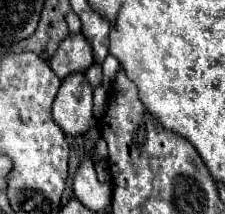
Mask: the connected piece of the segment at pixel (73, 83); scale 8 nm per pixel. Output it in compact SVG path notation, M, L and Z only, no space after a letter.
M82 71L70 73L54 99L52 115L68 135L82 135L96 125L92 115L92 87Z

